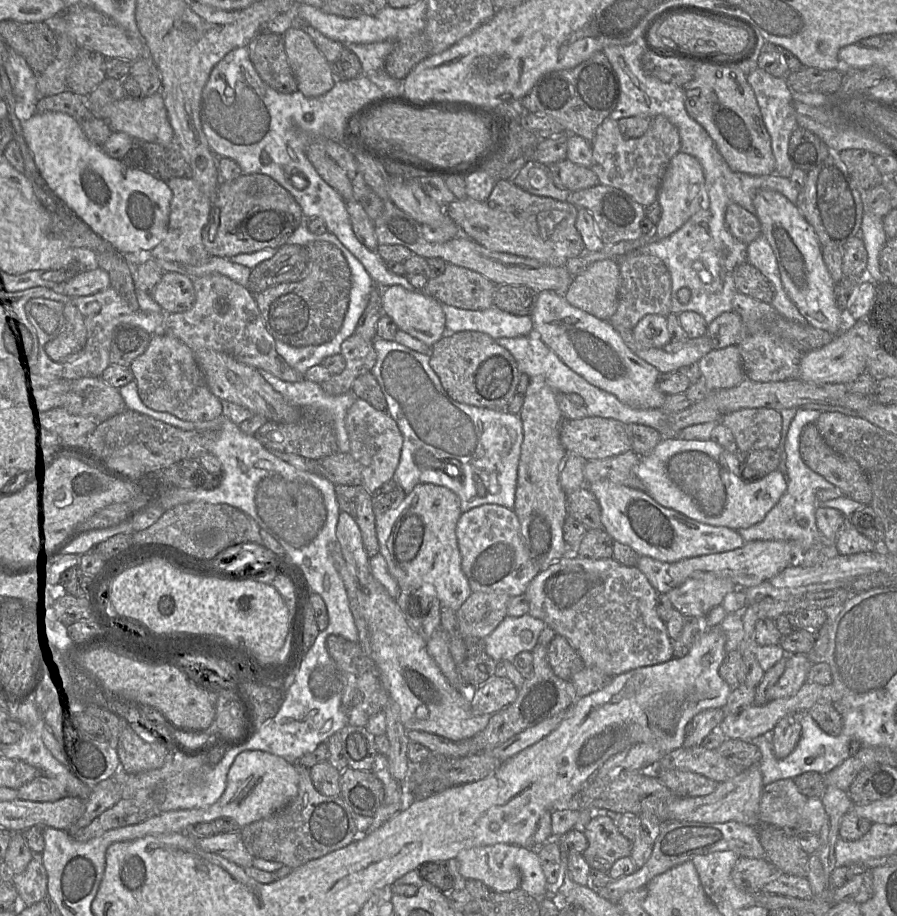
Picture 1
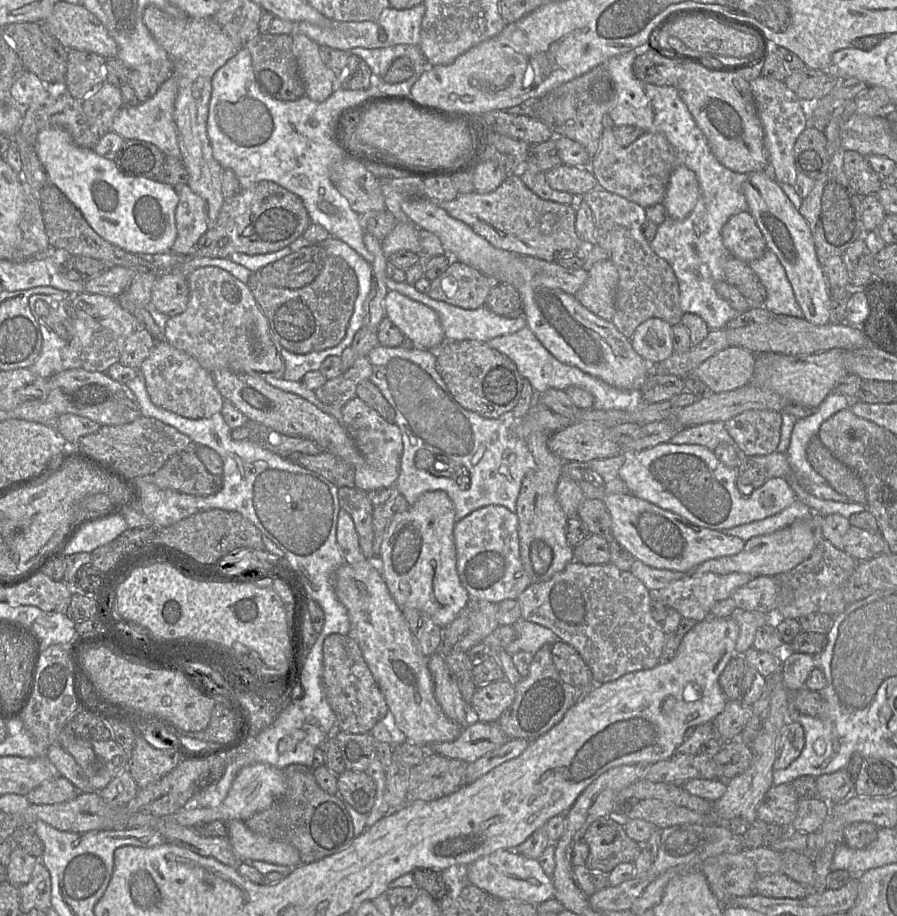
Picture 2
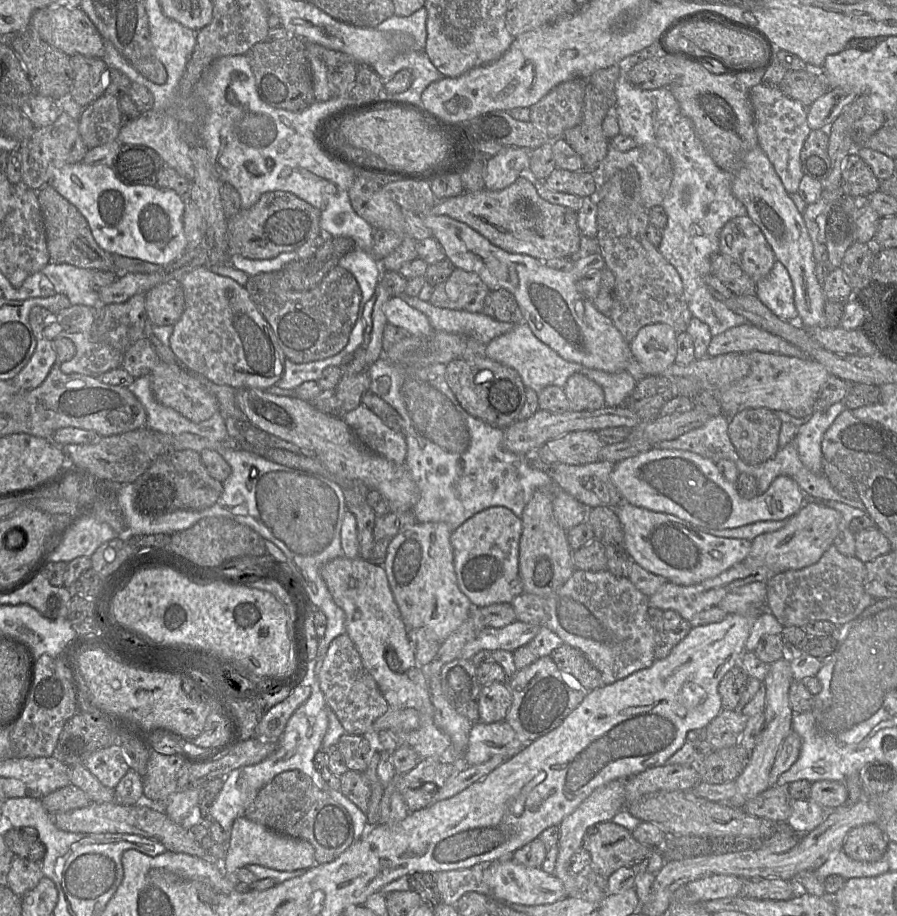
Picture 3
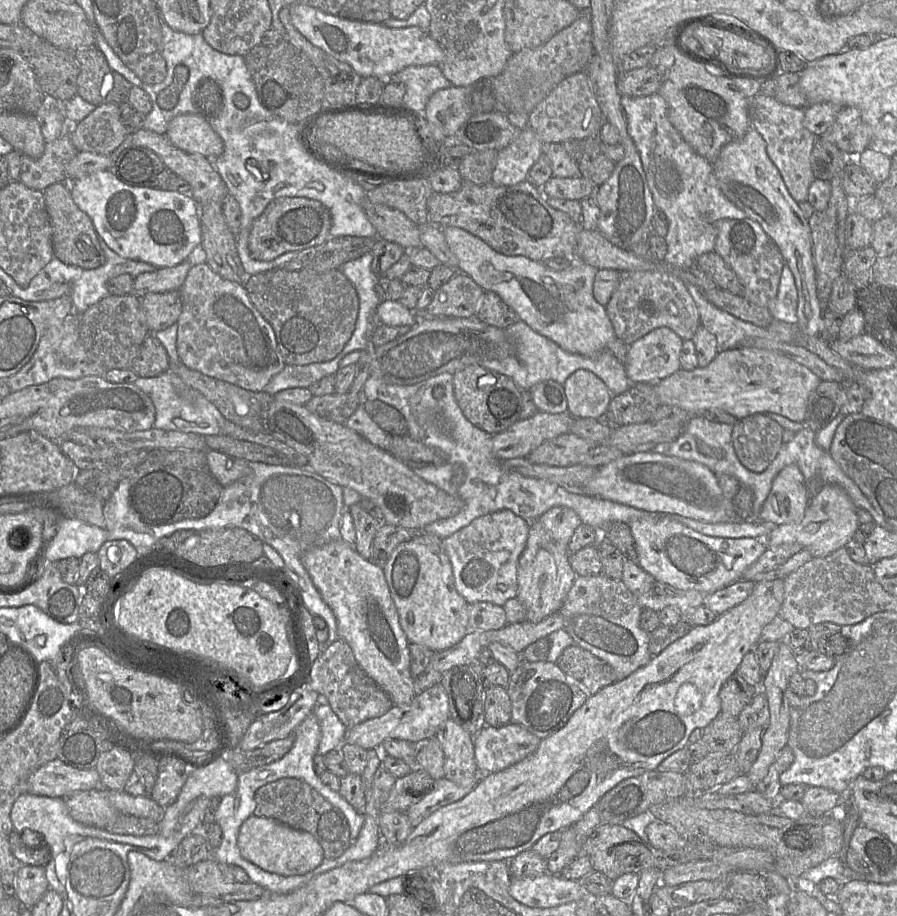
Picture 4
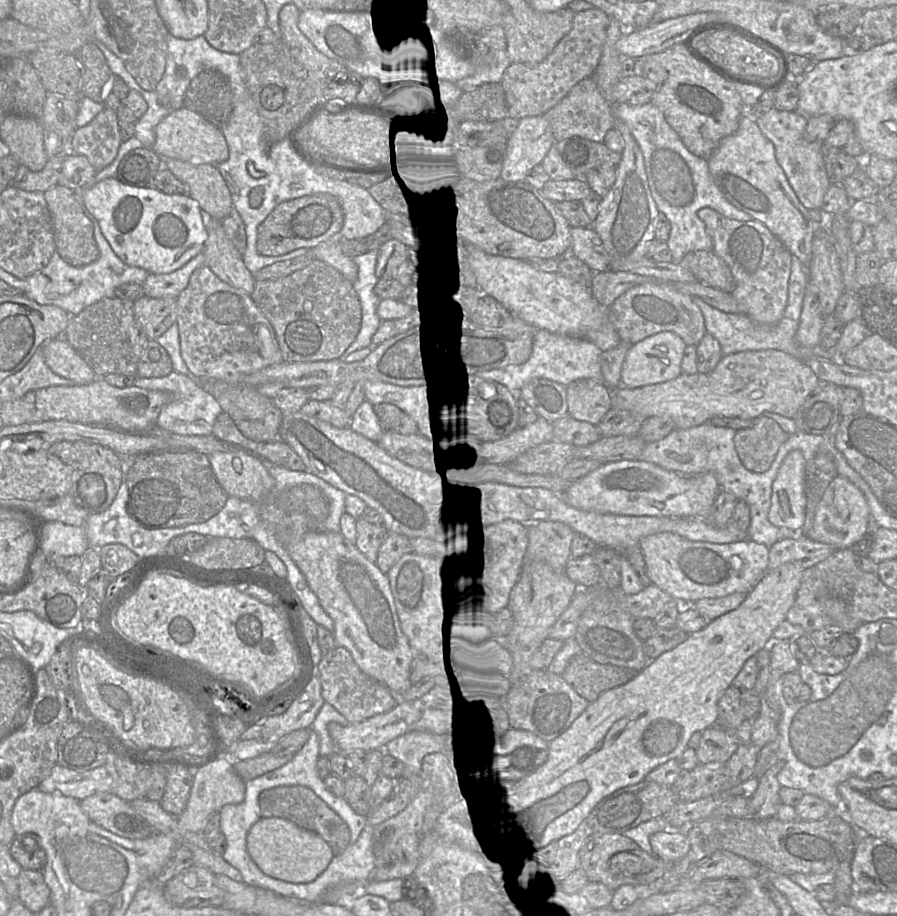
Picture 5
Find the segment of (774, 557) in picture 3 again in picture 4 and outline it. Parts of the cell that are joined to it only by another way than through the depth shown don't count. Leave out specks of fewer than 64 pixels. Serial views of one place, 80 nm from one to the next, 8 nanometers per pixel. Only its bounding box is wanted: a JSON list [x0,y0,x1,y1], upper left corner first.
[763,484,859,558]

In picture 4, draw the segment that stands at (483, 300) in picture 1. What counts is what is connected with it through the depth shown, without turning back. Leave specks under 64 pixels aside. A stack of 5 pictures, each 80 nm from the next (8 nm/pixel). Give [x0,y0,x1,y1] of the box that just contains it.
[425,273,485,317]

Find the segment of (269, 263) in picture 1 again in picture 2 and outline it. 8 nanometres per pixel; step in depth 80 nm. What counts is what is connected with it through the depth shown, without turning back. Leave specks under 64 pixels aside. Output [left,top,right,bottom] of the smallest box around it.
[253,246,327,289]

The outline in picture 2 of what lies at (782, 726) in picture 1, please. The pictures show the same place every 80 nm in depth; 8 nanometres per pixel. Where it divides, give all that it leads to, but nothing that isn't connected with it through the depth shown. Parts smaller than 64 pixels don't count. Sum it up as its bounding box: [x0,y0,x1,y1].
[773,720,804,771]

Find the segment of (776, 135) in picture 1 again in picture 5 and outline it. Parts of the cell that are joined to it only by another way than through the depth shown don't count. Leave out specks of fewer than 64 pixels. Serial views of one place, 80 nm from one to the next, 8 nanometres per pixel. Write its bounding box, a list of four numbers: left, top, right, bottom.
[751,107,832,210]

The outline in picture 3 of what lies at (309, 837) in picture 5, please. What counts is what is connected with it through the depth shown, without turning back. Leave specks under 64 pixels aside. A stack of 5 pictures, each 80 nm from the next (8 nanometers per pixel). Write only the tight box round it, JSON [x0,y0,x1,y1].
[221,816,314,875]

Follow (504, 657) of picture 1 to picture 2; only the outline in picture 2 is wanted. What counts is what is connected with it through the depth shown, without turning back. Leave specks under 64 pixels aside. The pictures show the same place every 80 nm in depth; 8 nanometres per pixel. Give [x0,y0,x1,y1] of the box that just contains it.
[504,619,560,656]

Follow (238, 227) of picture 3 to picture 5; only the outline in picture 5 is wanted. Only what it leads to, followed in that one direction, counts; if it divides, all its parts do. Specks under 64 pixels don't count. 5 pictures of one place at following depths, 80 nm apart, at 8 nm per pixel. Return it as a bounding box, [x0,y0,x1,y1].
[256,193,344,256]

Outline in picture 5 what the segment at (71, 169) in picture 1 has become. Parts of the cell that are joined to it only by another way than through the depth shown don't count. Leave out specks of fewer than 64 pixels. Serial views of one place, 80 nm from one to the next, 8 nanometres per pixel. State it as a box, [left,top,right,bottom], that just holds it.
[82,177,208,274]

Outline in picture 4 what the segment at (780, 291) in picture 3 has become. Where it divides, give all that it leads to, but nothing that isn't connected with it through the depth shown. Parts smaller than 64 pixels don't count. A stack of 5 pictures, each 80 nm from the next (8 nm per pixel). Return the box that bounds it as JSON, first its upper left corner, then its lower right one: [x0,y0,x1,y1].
[767,267,798,324]

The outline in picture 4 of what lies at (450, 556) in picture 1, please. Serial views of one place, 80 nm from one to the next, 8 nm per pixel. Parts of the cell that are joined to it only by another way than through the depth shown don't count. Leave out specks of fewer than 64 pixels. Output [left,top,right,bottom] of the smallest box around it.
[383,533,469,652]

